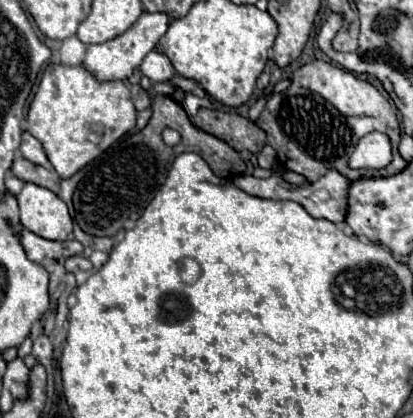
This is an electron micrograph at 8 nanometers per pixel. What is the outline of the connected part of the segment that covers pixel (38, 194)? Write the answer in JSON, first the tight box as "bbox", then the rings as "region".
{"bbox":[17,183,73,241],"region":[[[25,183],[17,195],[21,223],[31,233],[49,241],[67,241],[73,233],[73,221],[65,203],[49,189]]]}

